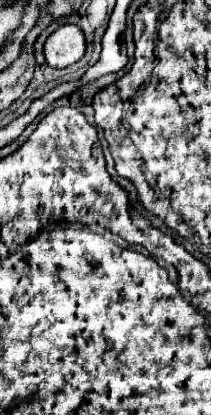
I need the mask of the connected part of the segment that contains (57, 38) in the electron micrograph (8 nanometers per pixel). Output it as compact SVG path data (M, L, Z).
M64 24L52 32L44 44L44 58L50 68L66 68L84 56L84 34L74 24Z

